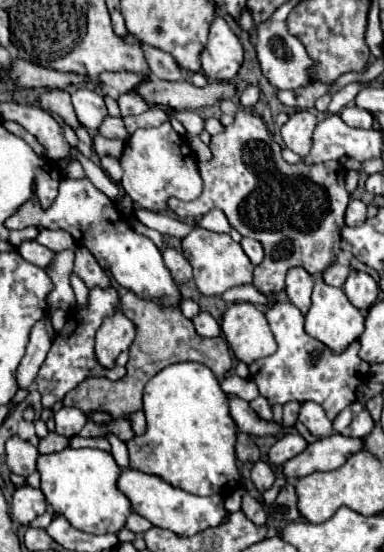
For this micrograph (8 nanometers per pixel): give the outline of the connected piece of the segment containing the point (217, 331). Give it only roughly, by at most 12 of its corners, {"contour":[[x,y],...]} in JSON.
{"contour":[[199,313],[193,325],[201,337],[221,337],[221,327],[209,313]]}

